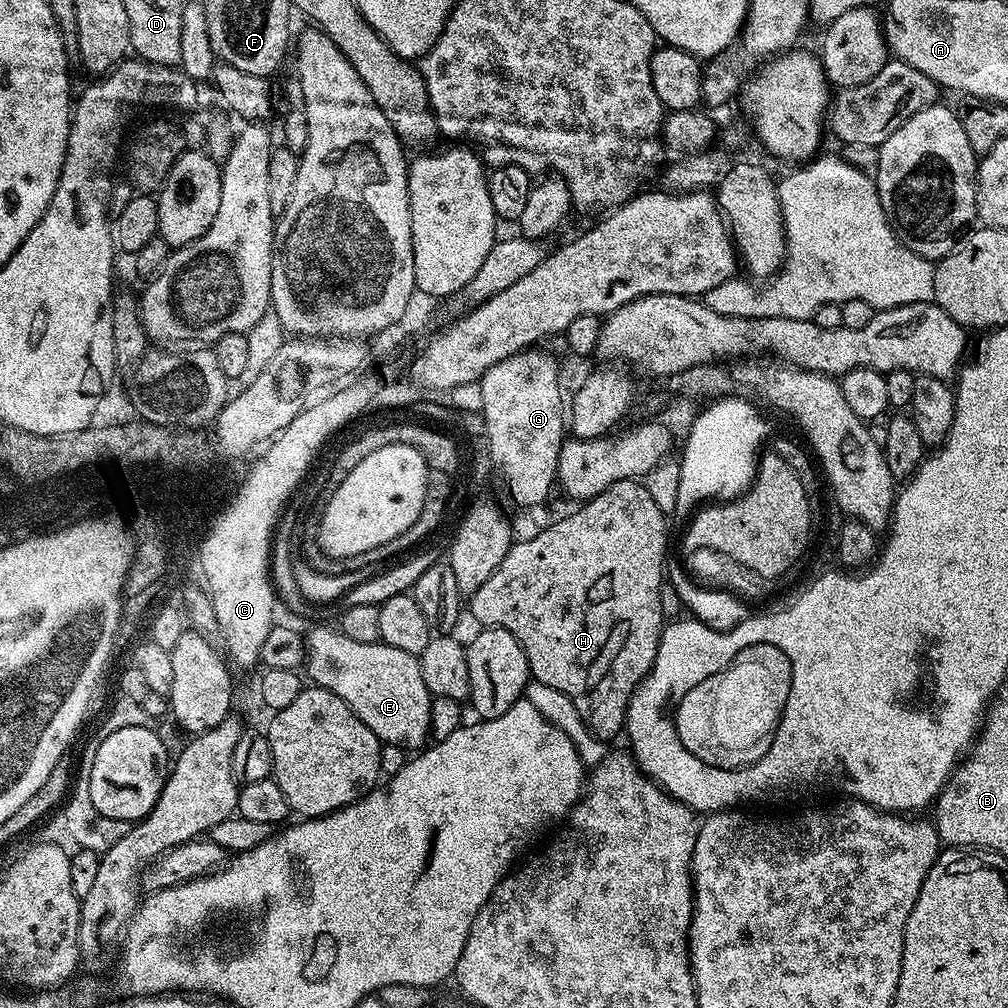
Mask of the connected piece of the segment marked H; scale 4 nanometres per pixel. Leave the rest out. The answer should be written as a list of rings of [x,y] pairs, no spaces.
[[[639,479],[614,482],[614,486],[610,486],[592,500],[583,501],[577,508],[580,508],[577,512],[554,521],[549,528],[534,533],[529,540],[517,539],[506,554],[506,558],[502,558],[498,570],[494,570],[494,574],[490,574],[490,578],[486,578],[486,582],[482,582],[480,589],[470,597],[470,604],[472,604],[472,616],[480,626],[504,628],[510,634],[514,634],[528,659],[531,679],[546,682],[546,686],[554,686],[554,690],[562,690],[562,694],[566,694],[566,698],[574,702],[574,710],[582,714],[590,731],[598,737],[609,738],[608,736],[614,735],[619,728],[621,731],[625,727],[630,698],[654,666],[654,658],[658,654],[660,645],[660,634],[666,627],[662,614],[660,588],[666,583],[666,557],[669,555],[667,554],[668,524],[664,521],[667,520],[665,512],[658,510],[654,498],[650,498],[647,483]]]

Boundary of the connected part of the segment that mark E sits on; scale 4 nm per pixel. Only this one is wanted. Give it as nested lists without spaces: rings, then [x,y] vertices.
[[[316,628],[312,633],[307,633],[306,636],[306,669],[307,668],[309,676],[307,676],[307,679],[311,681],[315,687],[328,688],[334,694],[338,694],[338,698],[342,698],[342,702],[346,702],[346,706],[350,706],[350,710],[354,710],[358,714],[358,718],[362,718],[362,722],[366,722],[366,726],[370,726],[370,730],[374,730],[374,734],[384,744],[397,744],[397,746],[405,750],[420,750],[425,747],[426,741],[430,736],[430,714],[432,713],[433,697],[428,691],[426,682],[422,682],[422,670],[420,669],[420,661],[417,657],[406,654],[406,650],[394,650],[394,646],[383,642],[363,644],[362,642],[354,642],[354,638],[346,638],[338,630],[332,629],[331,632],[328,628]]]

